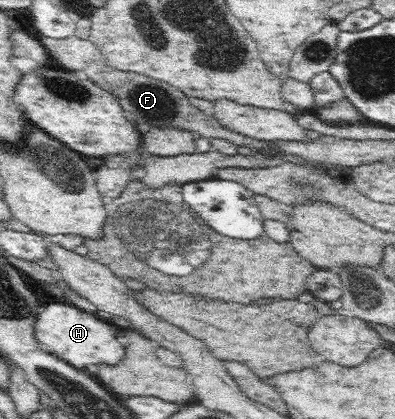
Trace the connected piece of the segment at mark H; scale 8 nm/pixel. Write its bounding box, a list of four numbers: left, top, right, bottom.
[34,301,123,370]

